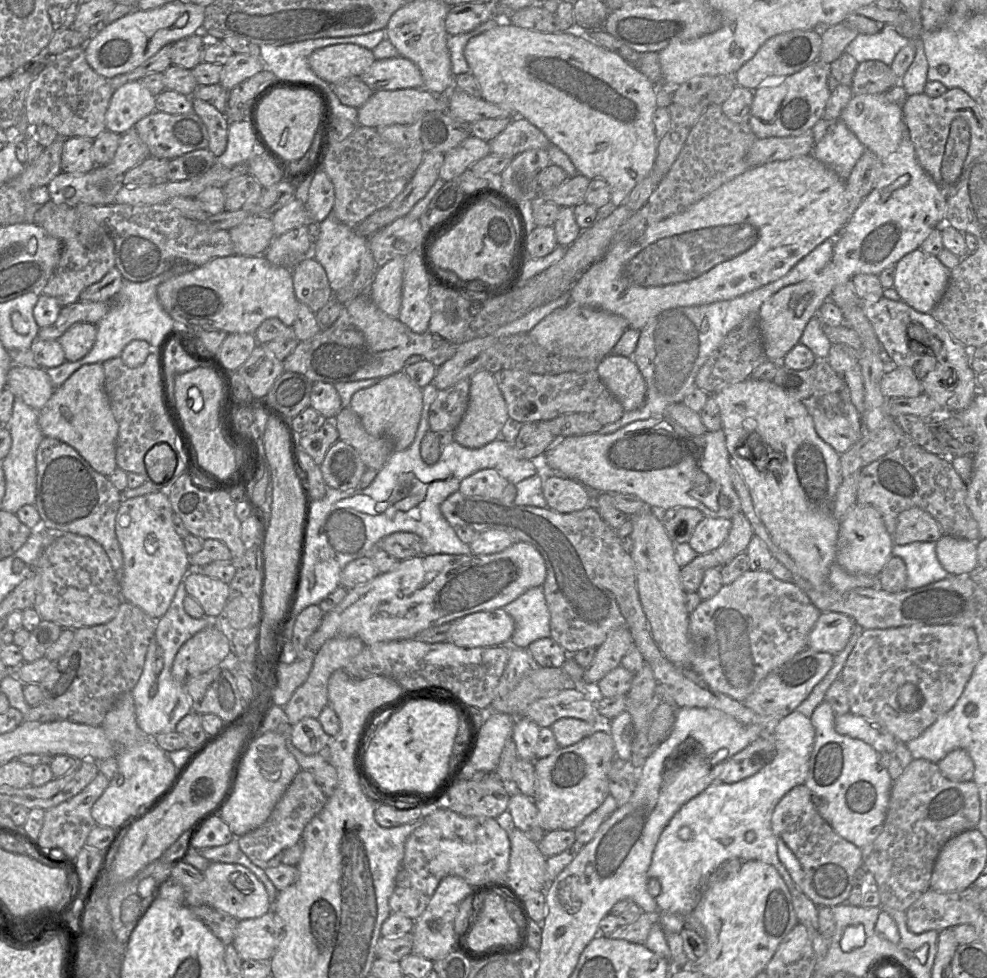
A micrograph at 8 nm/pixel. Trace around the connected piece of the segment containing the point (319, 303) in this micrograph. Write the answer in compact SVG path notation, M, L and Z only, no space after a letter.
M307 257L292 268L293 287L297 300L314 313L333 297L323 266L313 257Z

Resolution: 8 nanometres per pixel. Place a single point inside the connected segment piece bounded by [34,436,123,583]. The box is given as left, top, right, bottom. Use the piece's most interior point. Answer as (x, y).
(71, 496)

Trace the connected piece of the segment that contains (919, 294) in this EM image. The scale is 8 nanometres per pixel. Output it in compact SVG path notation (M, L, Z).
M920 247L908 252L895 263L893 287L902 301L920 313L931 313L940 301L949 281L950 270L936 255Z

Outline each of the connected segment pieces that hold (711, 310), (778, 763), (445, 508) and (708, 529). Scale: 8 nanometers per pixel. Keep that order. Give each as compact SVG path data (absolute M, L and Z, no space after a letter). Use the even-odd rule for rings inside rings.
M833 238L825 240L783 277L749 293L707 305L669 309L651 319L641 330L632 355L646 382L645 402L639 409L625 411L618 421L603 426L598 433L611 434L637 420L660 418L667 415L670 406L683 402L695 388L698 371L726 335L749 314L758 313L764 301L783 287L814 278L830 261L834 241Z
M857 625L844 649L834 655L832 668L810 695L792 713L775 722L766 731L773 734L776 744L776 755L770 763L753 776L736 783L716 781L710 784L685 803L665 826L647 872L649 879L655 878L661 885L661 892L655 897L655 902L660 911L657 922L665 935L680 933L686 928L685 919L692 916L692 911L706 891L706 879L728 860L756 860L769 864L778 871L788 889L796 888L778 857L776 838L771 827L772 815L782 797L806 781L815 740L815 729L810 717L824 700L830 685L840 679L845 662L862 631Z
M456 491L442 502L440 511L454 528L470 527L478 532L505 531L515 541L531 544L541 553L547 567L546 580L542 586L550 613L550 636L569 655L589 647L598 648L612 630L621 627L627 628L645 663L651 666L657 683L664 684L668 688L680 708L717 709L744 725L766 724L766 721L760 715L746 707L742 702L711 688L693 669L679 667L666 659L652 638L648 620L640 602L636 568L632 556L623 549L615 530L601 518L594 503L580 511L559 513L548 507L520 506L514 502L504 502L501 499L465 496L460 491Z
M705 517L695 528L689 544L699 555L714 552L726 541L731 526L730 519Z

